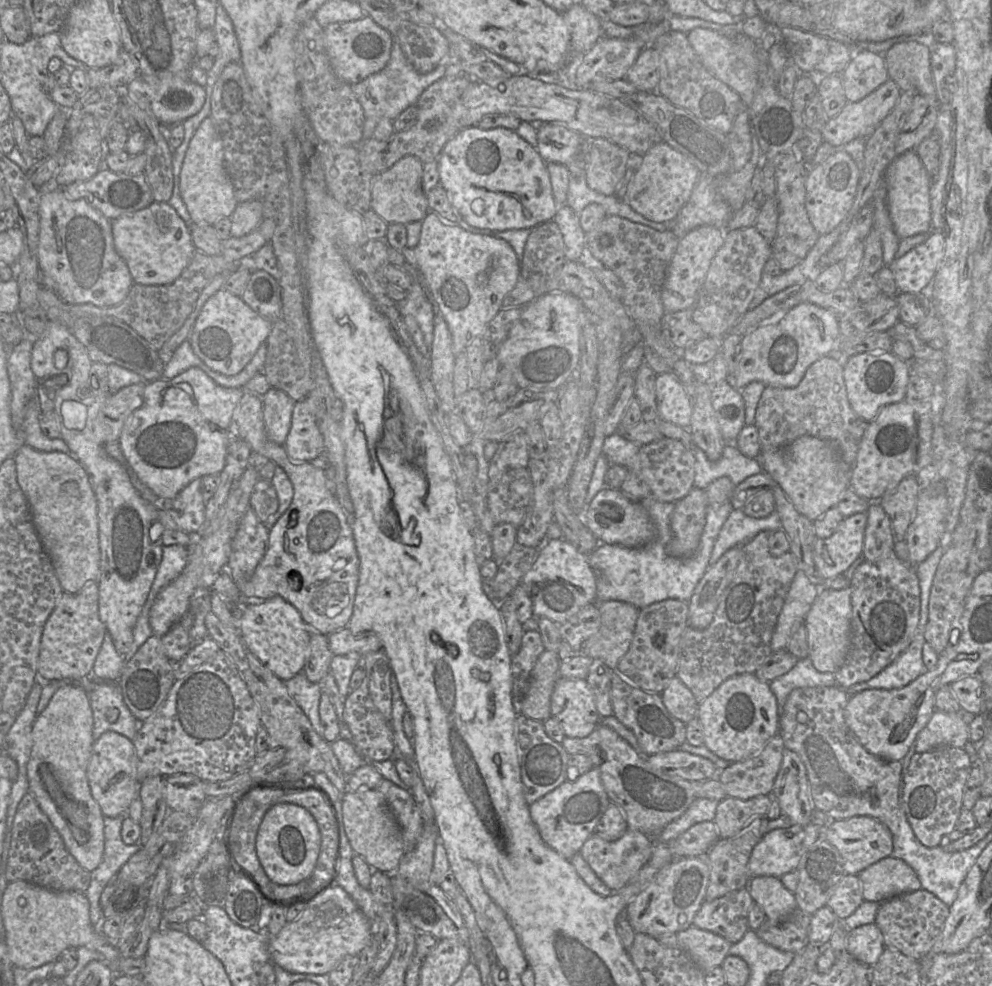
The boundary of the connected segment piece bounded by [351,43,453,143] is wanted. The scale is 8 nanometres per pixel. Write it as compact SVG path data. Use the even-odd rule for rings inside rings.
M393 43L390 59L386 66L363 81L351 85L351 90L364 113L363 135L360 143L372 138L377 124L382 119L395 120L408 107L416 105L424 90L444 77L446 66L452 60L452 55L450 54L450 56L443 58L440 65L430 73L419 74L408 61L400 46Z

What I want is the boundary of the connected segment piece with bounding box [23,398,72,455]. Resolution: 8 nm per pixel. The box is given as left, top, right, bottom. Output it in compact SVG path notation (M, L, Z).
M35 398L27 405L23 419L23 440L31 448L42 452L62 452L72 455L66 443L60 439L46 437L40 428L41 412Z

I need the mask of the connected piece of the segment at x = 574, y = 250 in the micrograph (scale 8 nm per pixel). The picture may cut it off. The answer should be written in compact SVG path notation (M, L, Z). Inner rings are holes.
M565 205L553 218L563 236L566 261L578 261L586 247L586 233L580 225L579 214Z

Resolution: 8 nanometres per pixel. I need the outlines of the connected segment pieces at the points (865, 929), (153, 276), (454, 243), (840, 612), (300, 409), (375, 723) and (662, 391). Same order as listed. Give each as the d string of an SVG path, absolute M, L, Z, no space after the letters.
M875 923L849 930L847 950L859 962L873 966L886 949L884 937Z
M153 202L144 209L112 220L112 233L115 249L126 262L134 284L171 284L197 251L191 229L168 202Z
M429 211L421 221L420 239L414 251L415 267L426 295L436 303L451 333L455 356L475 338L482 338L487 325L502 310L507 293L516 285L521 263L505 240L471 233L452 221Z
M822 587L804 621L807 630L808 657L817 671L836 673L843 665L850 645L851 618L850 590Z
M306 400L295 403L283 448L292 461L311 461L324 453L324 438Z
M368 677L345 697L343 720L360 755L370 761L391 759L395 747L393 733L389 721L371 699Z
M659 374L655 380L656 403L664 421L681 428L690 428L693 401L672 374Z

